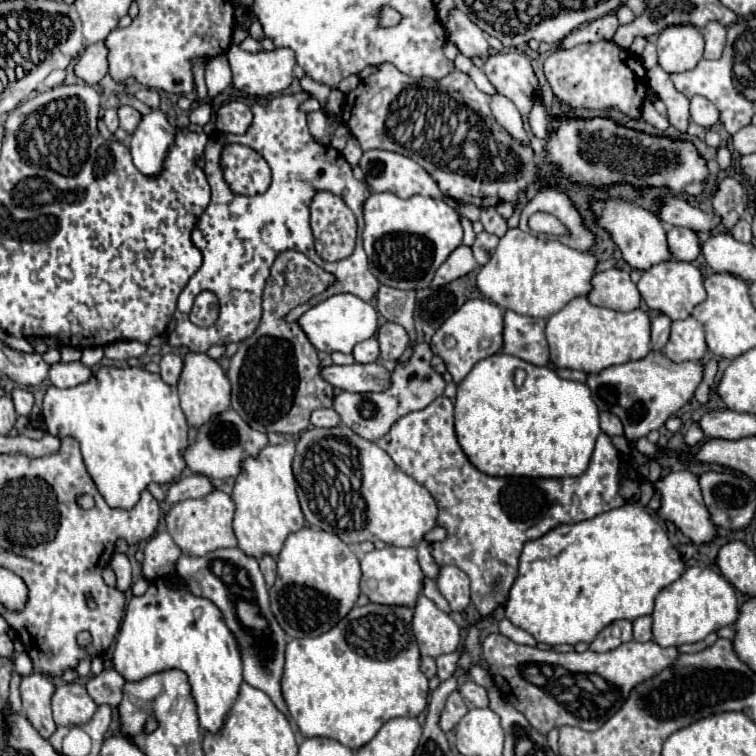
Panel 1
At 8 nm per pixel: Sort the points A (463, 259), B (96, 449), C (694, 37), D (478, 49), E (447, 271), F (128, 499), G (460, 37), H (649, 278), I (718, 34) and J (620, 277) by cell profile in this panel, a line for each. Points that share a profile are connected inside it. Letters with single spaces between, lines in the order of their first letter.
A E
B F
C
D G
H
I
J

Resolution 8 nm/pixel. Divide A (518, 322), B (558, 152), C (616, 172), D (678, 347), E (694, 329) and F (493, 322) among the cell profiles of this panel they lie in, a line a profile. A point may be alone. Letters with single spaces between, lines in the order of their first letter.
A
B C
D E
F

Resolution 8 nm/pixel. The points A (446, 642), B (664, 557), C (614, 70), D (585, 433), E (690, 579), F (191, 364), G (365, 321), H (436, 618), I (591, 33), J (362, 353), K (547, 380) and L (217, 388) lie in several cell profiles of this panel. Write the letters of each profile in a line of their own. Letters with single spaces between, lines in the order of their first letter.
A H
B
C
D K
E
F L
G
I
J

